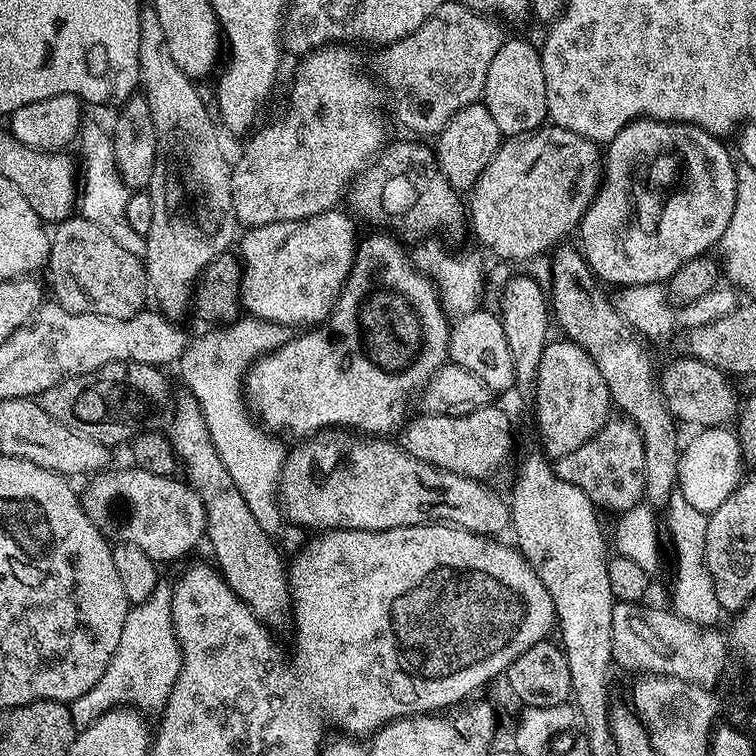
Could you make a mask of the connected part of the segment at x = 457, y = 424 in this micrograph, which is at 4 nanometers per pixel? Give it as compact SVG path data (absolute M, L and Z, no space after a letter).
M500 406L473 408L463 414L416 414L412 416L412 419L416 424L409 419L399 429L399 443L402 444L408 440L403 448L411 456L427 464L450 470L454 474L462 474L473 478L488 478L484 476L490 475L507 458L508 447L512 444L512 432L508 429L510 419Z

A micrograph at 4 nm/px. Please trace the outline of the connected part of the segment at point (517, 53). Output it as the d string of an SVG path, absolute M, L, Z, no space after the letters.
M507 40L497 47L483 69L482 103L490 110L490 118L494 118L500 133L508 138L520 138L545 123L546 84L539 51L524 40Z

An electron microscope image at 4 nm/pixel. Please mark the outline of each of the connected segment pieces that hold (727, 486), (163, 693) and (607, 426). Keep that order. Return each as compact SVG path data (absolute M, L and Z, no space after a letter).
M727 427L701 428L697 436L679 449L679 460L676 463L676 479L678 495L694 510L711 514L730 498L730 494L742 483L740 471L746 467L742 459L742 449L736 435Z
M158 586L146 602L129 607L118 646L108 665L97 676L95 684L84 689L77 700L71 701L72 724L77 730L91 726L107 712L127 706L141 713L159 713L168 703L172 682L180 673L180 642L172 628L172 588Z
M616 414L613 420L606 420L576 450L556 458L554 467L562 482L578 486L578 490L582 490L582 494L586 494L588 501L597 509L613 508L614 513L623 514L639 505L645 495L643 448L640 434L631 420L620 414Z

